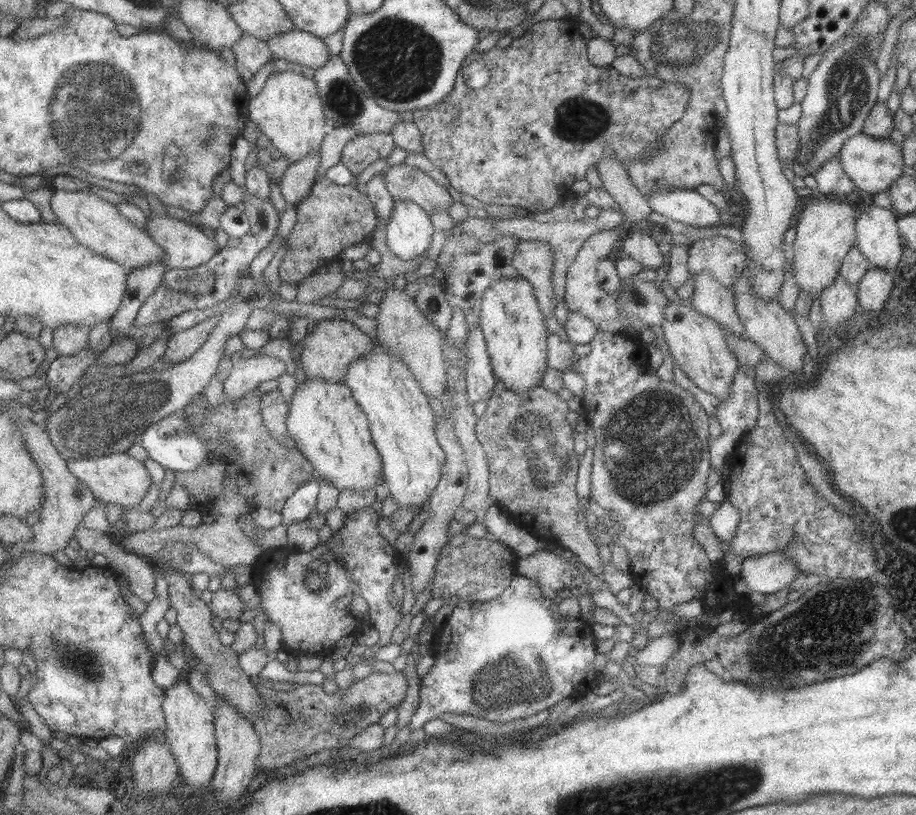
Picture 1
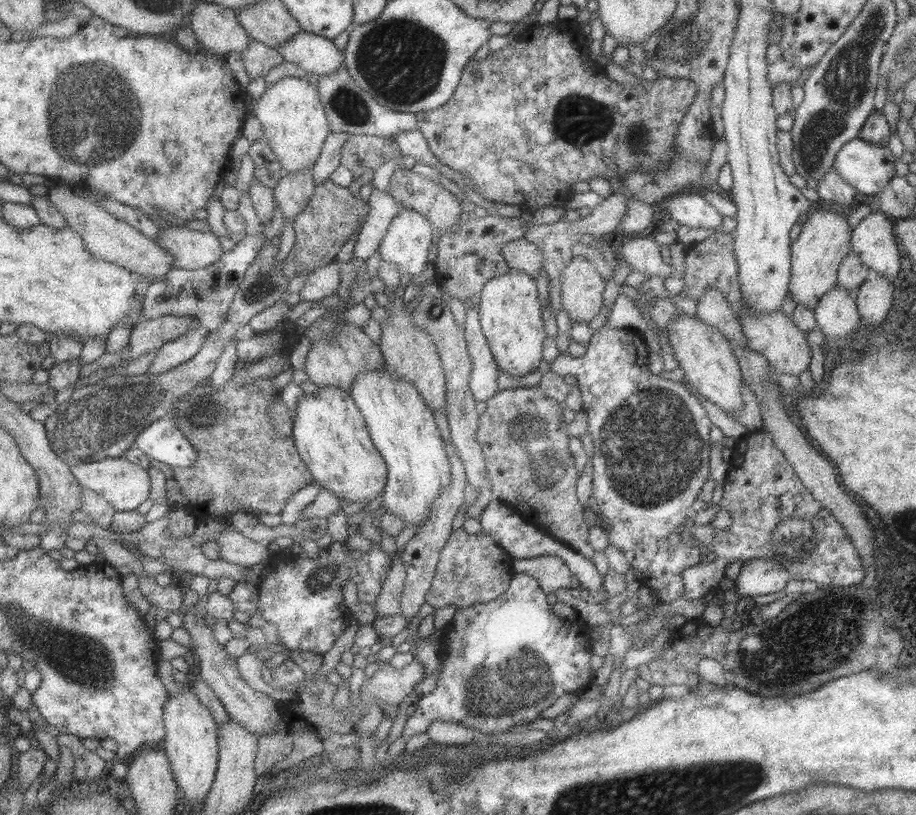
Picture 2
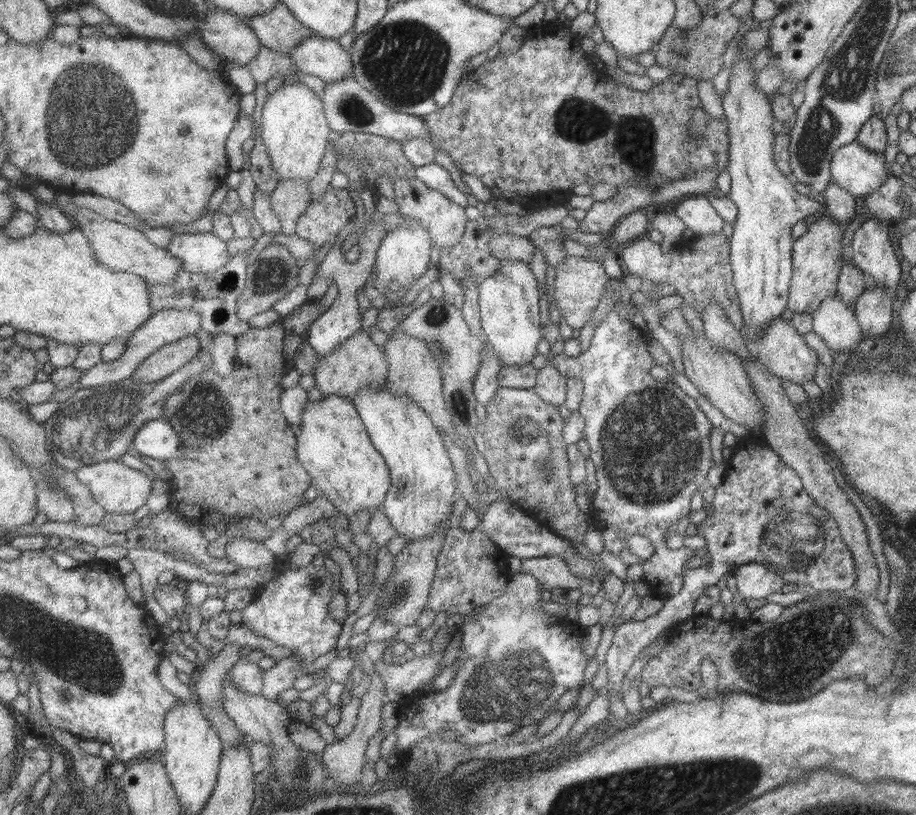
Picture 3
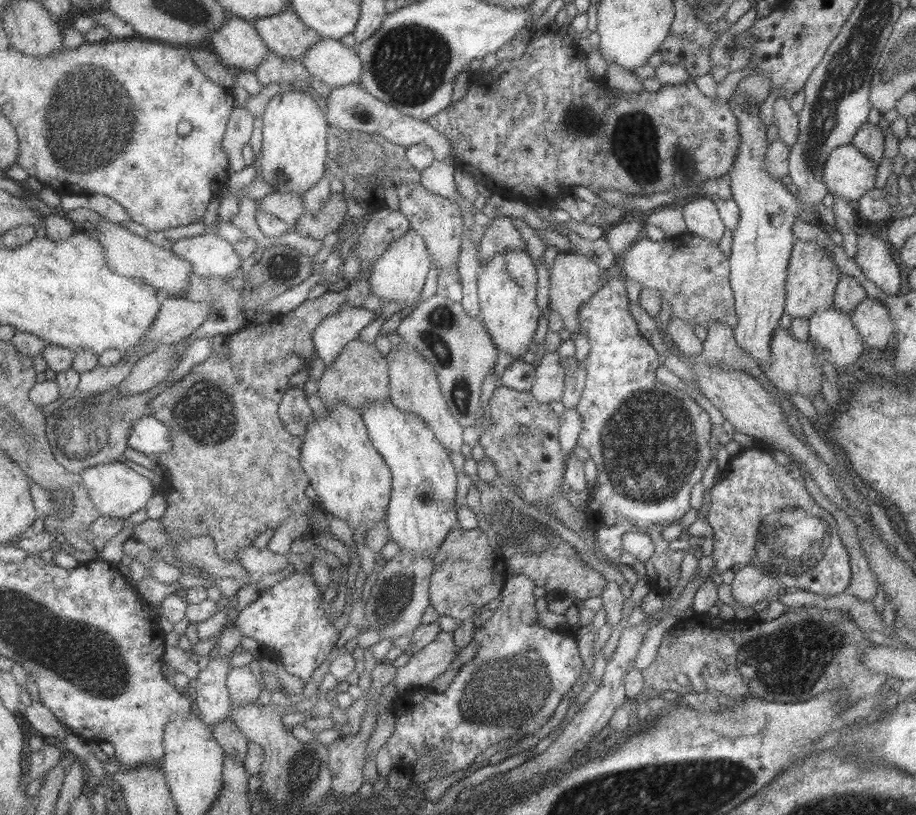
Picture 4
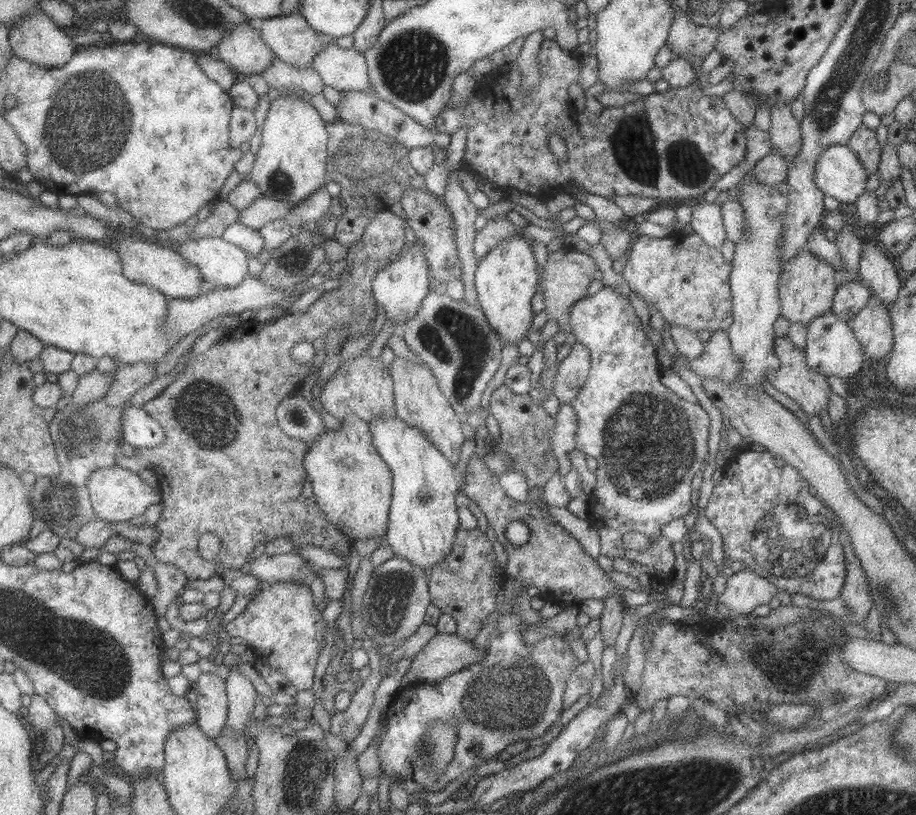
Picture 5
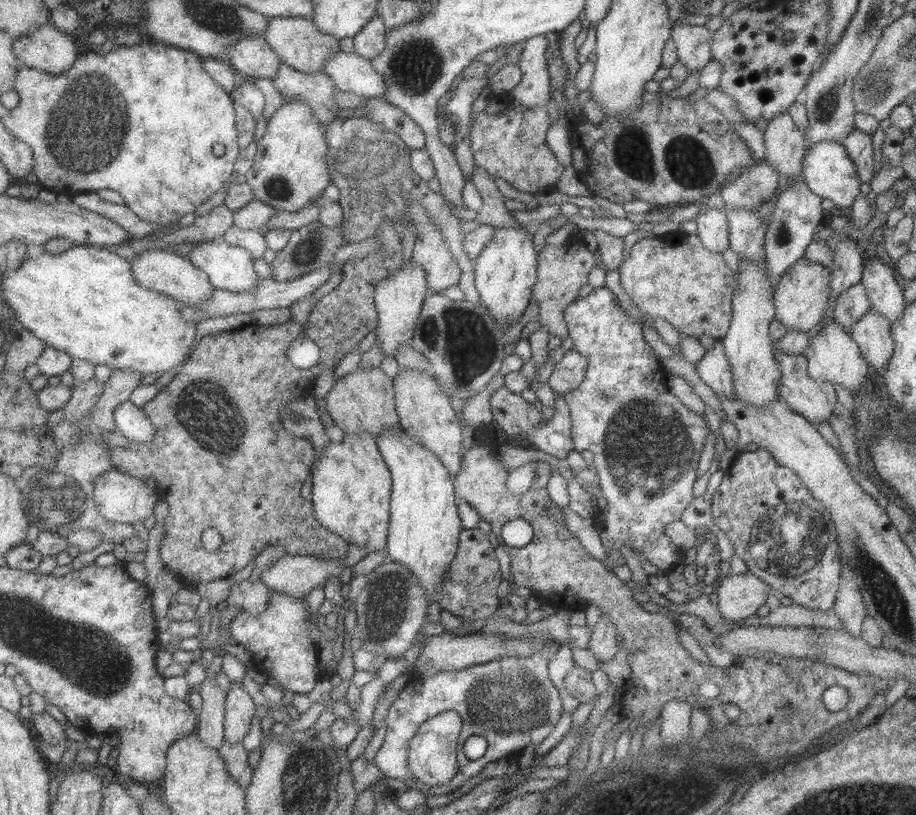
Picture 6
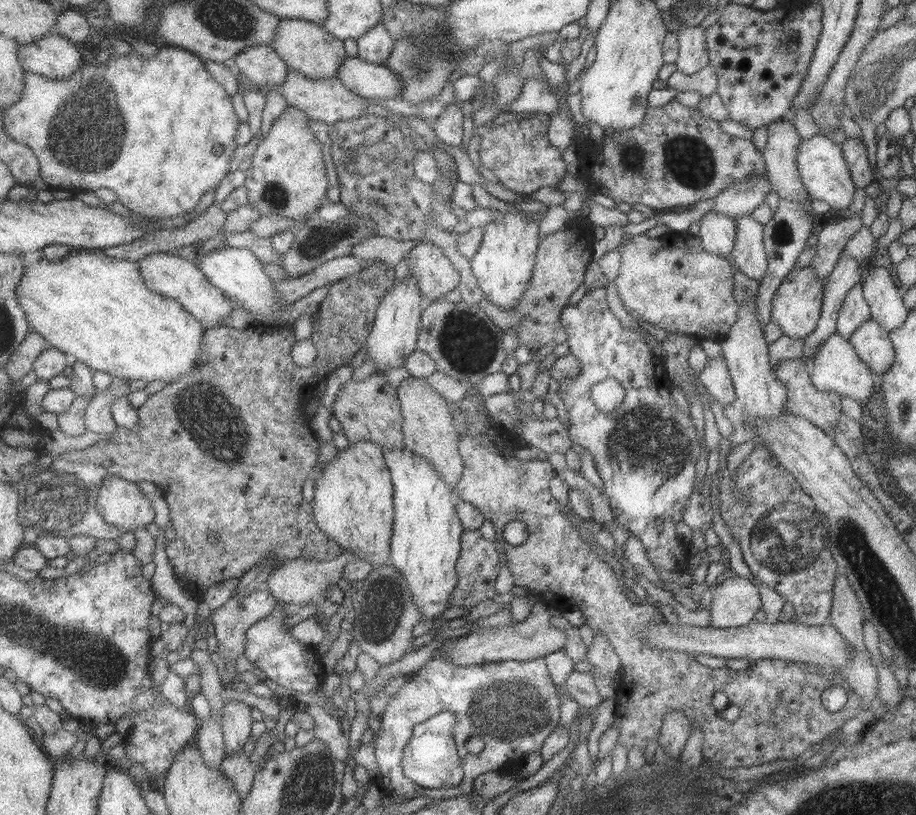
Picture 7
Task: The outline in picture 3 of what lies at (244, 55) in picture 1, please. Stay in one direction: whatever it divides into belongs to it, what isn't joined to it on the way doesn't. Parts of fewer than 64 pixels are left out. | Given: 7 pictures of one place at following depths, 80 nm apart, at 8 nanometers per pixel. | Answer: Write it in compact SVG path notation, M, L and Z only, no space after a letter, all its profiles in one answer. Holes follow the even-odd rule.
M265 45L247 65L258 83L265 83L271 76L277 74L283 75L286 79L295 78L299 74L299 68L289 54L273 50Z

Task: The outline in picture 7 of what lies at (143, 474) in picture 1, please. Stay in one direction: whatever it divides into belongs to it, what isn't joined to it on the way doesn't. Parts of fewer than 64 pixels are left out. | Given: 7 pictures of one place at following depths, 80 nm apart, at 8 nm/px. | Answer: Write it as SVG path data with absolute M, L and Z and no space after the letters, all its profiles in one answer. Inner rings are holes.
M108 474L101 485L98 510L105 522L125 527L126 532L135 532L139 527L153 529L153 502L141 491L138 483L123 480L115 474Z

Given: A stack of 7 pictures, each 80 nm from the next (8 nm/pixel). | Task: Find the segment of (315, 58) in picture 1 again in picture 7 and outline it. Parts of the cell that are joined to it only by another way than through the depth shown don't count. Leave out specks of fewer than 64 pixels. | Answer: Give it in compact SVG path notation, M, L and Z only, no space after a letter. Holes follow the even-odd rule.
M348 56L340 64L338 77L349 90L365 99L402 98L402 80L396 72L381 63L372 63L359 56Z

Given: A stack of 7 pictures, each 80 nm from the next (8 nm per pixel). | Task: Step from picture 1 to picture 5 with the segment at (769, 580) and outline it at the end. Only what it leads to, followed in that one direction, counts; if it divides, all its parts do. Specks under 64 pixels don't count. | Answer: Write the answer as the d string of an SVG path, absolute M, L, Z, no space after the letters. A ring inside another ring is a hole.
M743 568L726 578L723 593L718 595L719 609L728 617L751 614L760 604L767 604L776 594L774 584Z

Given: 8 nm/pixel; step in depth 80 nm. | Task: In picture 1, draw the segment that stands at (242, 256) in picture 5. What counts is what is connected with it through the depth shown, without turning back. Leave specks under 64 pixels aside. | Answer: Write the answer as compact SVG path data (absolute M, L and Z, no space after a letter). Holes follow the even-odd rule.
M150 213L146 231L165 250L162 262L171 269L197 268L219 253L215 239L203 234L201 227L186 224L168 213Z

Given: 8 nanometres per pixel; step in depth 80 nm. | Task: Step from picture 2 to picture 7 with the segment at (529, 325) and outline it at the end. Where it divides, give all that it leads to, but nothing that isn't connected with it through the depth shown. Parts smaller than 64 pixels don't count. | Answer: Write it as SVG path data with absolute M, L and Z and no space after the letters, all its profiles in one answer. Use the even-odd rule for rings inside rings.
M519 209L515 211L527 215L527 219L523 215L500 214L493 219L493 222L481 226L482 241L470 261L473 276L483 296L501 310L512 308L523 296L535 265L538 244L541 242L537 236L538 223L528 219L528 212Z

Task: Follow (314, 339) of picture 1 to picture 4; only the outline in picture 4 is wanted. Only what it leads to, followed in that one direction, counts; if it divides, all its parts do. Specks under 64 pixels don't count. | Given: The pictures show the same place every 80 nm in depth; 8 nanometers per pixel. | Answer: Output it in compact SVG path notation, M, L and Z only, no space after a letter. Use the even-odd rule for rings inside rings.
M355 339L346 346L332 365L326 366L317 386L326 408L332 409L337 403L345 403L362 412L362 408L368 404L390 399L390 364L373 343Z

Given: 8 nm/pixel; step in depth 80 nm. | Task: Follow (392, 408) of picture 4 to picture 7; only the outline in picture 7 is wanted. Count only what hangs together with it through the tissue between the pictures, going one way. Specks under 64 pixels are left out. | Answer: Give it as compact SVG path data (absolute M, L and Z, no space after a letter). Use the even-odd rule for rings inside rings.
M384 448L384 454L395 484L395 525L390 563L407 578L423 618L432 620L432 616L449 608L447 601L458 583L455 568L465 529L455 512L453 491L447 488L427 460L407 448Z

